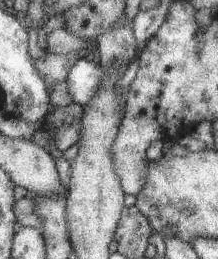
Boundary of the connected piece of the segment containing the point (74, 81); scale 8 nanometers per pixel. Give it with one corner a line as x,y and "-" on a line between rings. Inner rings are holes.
81,56
70,67
70,71
66,75
68,92
74,103
82,106
88,105
96,95
96,89
102,81
102,75
104,75
104,69
101,63
88,61

